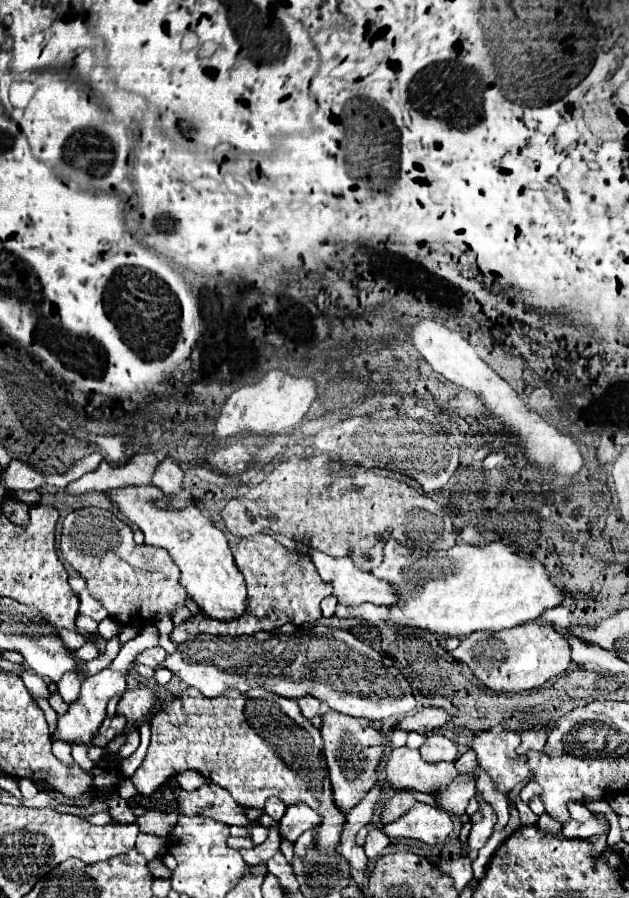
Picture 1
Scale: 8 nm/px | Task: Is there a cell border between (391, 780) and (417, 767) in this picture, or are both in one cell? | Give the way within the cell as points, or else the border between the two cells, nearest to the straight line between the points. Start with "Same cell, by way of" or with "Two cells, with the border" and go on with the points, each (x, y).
Same cell, by way of (407, 777)

